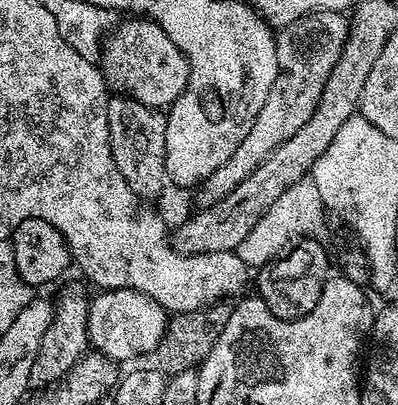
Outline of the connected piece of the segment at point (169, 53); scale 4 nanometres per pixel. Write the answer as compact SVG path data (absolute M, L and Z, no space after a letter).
M128 18L125 20L128 21L125 24L117 23L104 37L102 71L105 81L117 93L123 94L125 97L132 96L128 98L131 98L137 104L144 105L145 108L167 109L184 93L188 85L188 79L190 78L188 56L182 50L178 50L178 46L170 38L170 34L166 34L166 30L162 30L162 26L158 26L154 20L147 18Z

